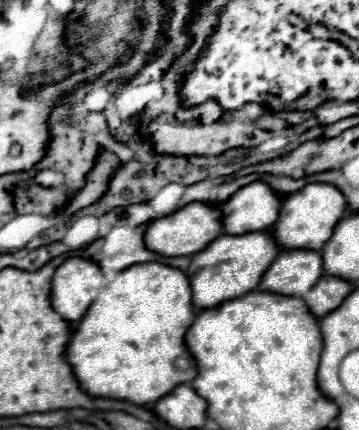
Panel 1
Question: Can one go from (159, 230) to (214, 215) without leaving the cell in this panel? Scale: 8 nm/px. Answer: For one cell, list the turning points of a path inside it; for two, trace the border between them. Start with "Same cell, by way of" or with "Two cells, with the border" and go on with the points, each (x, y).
Same cell, by way of (194, 227)

